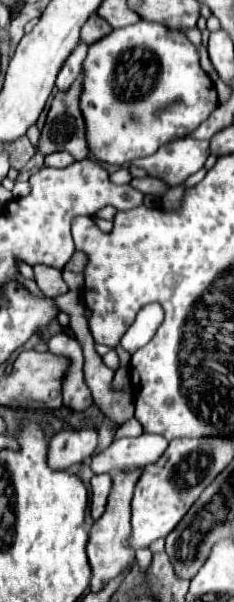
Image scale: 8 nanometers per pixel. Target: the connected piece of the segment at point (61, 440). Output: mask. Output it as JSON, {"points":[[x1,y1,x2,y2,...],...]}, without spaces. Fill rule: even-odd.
{"points":[[85,427,79,431,61,431,49,439,47,465,55,471,65,471,75,463,85,461,95,453,97,429]]}

